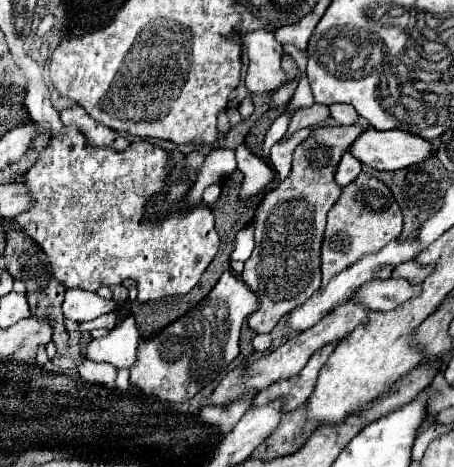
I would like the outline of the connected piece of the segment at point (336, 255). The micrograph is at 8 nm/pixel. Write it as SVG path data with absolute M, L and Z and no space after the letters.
M362 172L354 184L342 190L338 204L328 212L328 226L322 244L322 288L342 270L356 264L366 254L382 250L402 232L402 212L384 182Z

